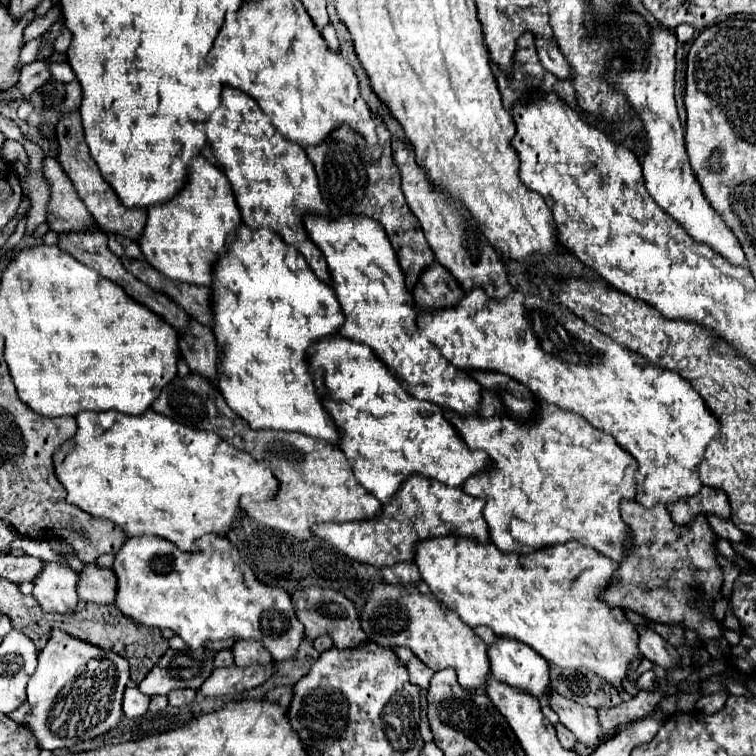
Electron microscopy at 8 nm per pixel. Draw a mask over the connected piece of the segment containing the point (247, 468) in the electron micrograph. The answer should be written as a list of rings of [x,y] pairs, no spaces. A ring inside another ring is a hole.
[[[148,409],[142,415],[124,415],[118,411],[104,411],[104,413],[96,413],[96,411],[82,411],[76,415],[76,435],[72,437],[72,443],[68,447],[68,441],[56,451],[54,455],[54,473],[58,477],[58,481],[64,485],[66,489],[66,501],[70,501],[72,505],[80,507],[82,511],[94,515],[94,517],[104,517],[116,525],[122,527],[122,531],[128,537],[138,537],[138,535],[156,535],[162,539],[172,541],[178,549],[182,551],[198,551],[196,541],[206,535],[206,533],[214,533],[214,535],[224,535],[228,529],[232,529],[232,523],[238,519],[238,499],[240,495],[250,495],[254,501],[268,501],[274,497],[274,493],[278,491],[278,481],[276,477],[270,473],[270,467],[266,463],[258,463],[250,453],[246,451],[238,451],[234,449],[228,441],[222,441],[220,437],[216,437],[216,433],[212,431],[200,431],[200,429],[192,429],[188,425],[182,425],[178,421],[170,421],[170,417],[162,417],[160,413],[154,413],[152,409]]]

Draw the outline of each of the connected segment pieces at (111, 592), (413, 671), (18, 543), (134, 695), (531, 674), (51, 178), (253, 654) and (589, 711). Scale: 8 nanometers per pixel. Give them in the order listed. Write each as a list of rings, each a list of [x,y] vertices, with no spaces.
[[[84,563],[78,579],[78,597],[98,605],[114,603],[116,599],[116,575],[112,569],[98,563]]]
[[[394,649],[396,655],[400,657],[400,661],[406,665],[408,673],[410,673],[410,681],[414,685],[418,685],[420,689],[428,689],[428,681],[434,675],[434,671],[426,665],[422,665],[422,661],[418,661],[418,657],[414,657],[414,653],[410,653],[410,649]]]
[[[16,537],[8,547],[6,553],[12,553],[14,549],[23,549],[28,555],[40,558],[43,561],[56,561],[58,563],[66,563],[66,559],[55,553],[46,541],[36,541],[26,539],[26,537]]]
[[[130,685],[124,693],[124,715],[126,717],[140,717],[148,711],[148,703],[150,703],[150,697],[140,693],[134,685]]]
[[[496,637],[488,649],[488,657],[490,673],[498,681],[524,689],[534,697],[548,693],[548,663],[528,645],[518,645],[518,641],[502,641],[502,637]]]
[[[46,157],[42,161],[42,169],[44,179],[50,185],[50,201],[46,209],[46,221],[50,229],[56,233],[64,233],[90,227],[92,215],[80,201],[68,175],[62,171],[62,165],[54,157]]]
[[[250,639],[236,641],[232,647],[232,653],[234,653],[236,665],[240,665],[240,667],[254,665],[254,663],[262,663],[262,665],[272,663],[270,653],[266,653],[266,649],[262,649],[260,641],[250,641]]]
[[[556,691],[548,693],[548,703],[552,711],[560,717],[560,723],[566,725],[576,735],[578,741],[586,745],[600,745],[602,731],[600,731],[596,709],[584,707],[572,699],[566,699]]]

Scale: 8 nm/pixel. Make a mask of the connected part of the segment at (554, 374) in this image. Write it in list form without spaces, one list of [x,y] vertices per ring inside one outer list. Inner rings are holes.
[[[472,289],[470,293],[464,293],[462,301],[458,301],[454,309],[444,309],[442,313],[418,313],[418,329],[456,369],[504,373],[514,381],[524,383],[536,397],[570,409],[582,415],[596,429],[612,435],[614,441],[638,461],[638,475],[634,477],[636,501],[646,509],[656,503],[676,503],[702,489],[698,463],[706,445],[712,441],[712,435],[718,433],[720,423],[710,409],[706,409],[690,381],[682,379],[674,371],[650,365],[642,355],[618,345],[592,325],[586,325],[560,303],[524,295],[522,291],[510,293],[506,301],[494,301],[492,297],[486,297],[482,289]]]

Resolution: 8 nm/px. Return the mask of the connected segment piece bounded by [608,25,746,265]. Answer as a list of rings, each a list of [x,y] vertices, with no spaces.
[[[656,25],[650,31],[650,49],[646,51],[646,65],[642,65],[640,71],[614,73],[614,77],[608,77],[608,81],[628,97],[630,105],[638,111],[644,123],[644,129],[648,135],[648,153],[642,161],[642,171],[644,171],[646,189],[652,195],[652,199],[666,213],[670,213],[696,241],[710,245],[716,253],[726,257],[732,265],[744,265],[746,255],[738,239],[726,227],[722,217],[706,201],[688,161],[688,153],[684,147],[684,129],[680,127],[676,103],[674,103],[676,47],[678,47],[676,35],[672,35],[670,29]]]

